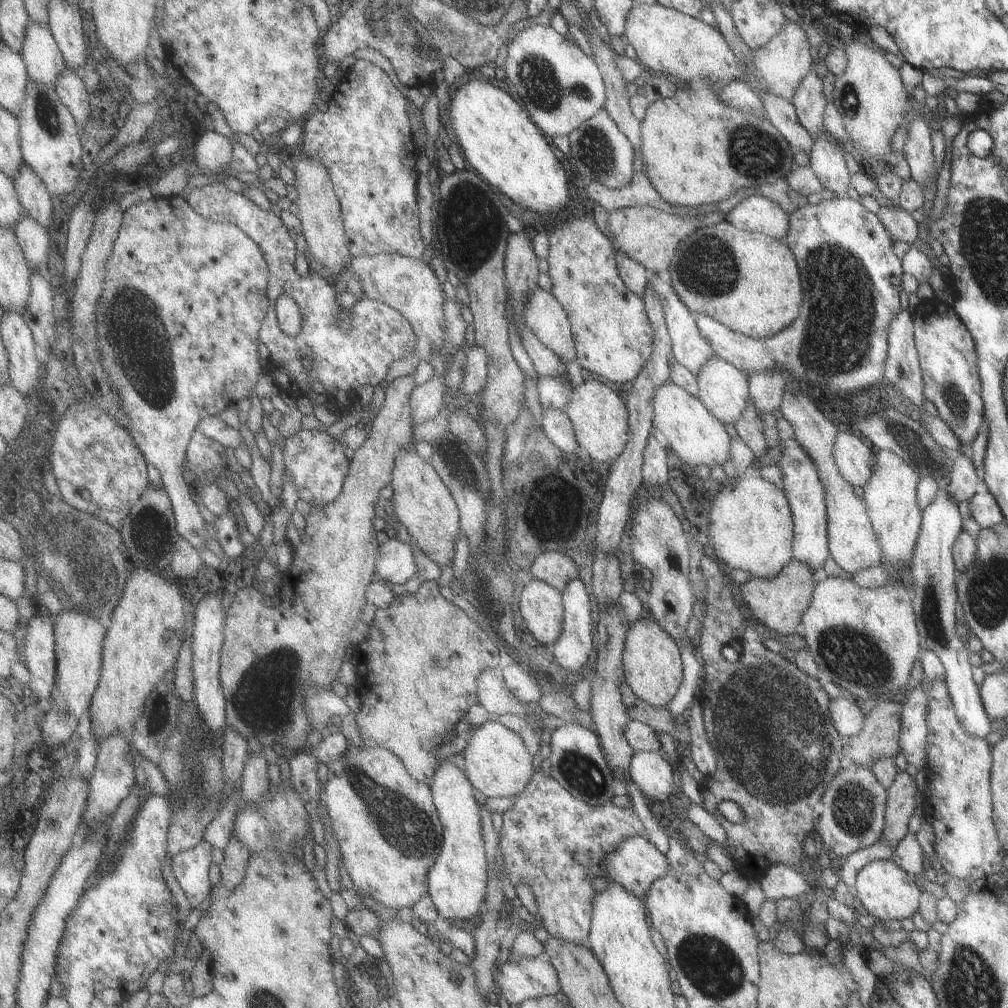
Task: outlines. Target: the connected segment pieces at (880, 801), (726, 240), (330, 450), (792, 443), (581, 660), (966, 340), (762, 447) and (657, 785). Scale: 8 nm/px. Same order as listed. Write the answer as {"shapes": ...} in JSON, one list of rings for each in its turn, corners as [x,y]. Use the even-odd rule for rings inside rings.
{"shapes":[[[[851,763],[841,768],[822,795],[822,814],[814,828],[819,844],[826,844],[836,856],[846,858],[854,851],[869,847],[881,838],[887,790],[876,780],[868,767]]],[[[728,220],[718,225],[697,228],[676,247],[666,277],[672,288],[692,312],[716,319],[730,330],[761,339],[784,330],[798,316],[802,287],[798,264],[782,240],[754,231],[737,229]]],[[[302,429],[286,440],[285,462],[300,498],[313,506],[333,503],[343,493],[352,466],[343,440],[337,440],[325,430],[314,429]]],[[[795,438],[783,442],[783,451],[777,466],[782,469],[786,498],[793,518],[792,558],[808,565],[813,572],[820,570],[829,557],[827,543],[827,508],[824,487],[819,479],[816,467],[806,451]]],[[[580,578],[568,582],[561,590],[561,595],[564,607],[563,627],[558,640],[554,642],[554,651],[552,652],[554,663],[562,666],[562,670],[566,669],[573,673],[580,673],[594,648],[594,640],[592,640],[592,623],[594,619],[590,615],[590,610],[593,610],[593,607],[590,606],[590,596],[588,596],[588,592]]],[[[936,297],[920,300],[913,317],[913,337],[923,378],[923,395],[934,403],[938,416],[959,438],[961,448],[971,446],[983,417],[981,382],[975,342],[952,306]]],[[[749,398],[745,411],[735,425],[739,439],[747,444],[755,457],[761,457],[769,448],[764,436],[764,427],[759,412]]],[[[635,751],[629,762],[629,778],[638,785],[645,797],[651,800],[664,801],[671,799],[678,782],[676,768],[664,758],[662,752]]]]}

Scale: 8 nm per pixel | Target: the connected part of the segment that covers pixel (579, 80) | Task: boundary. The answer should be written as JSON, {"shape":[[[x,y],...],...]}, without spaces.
{"shape":[[[534,23],[522,31],[518,31],[512,42],[509,42],[507,51],[508,54],[503,65],[506,71],[506,80],[512,82],[512,90],[516,91],[521,104],[524,105],[528,114],[531,114],[536,126],[539,126],[540,130],[544,130],[547,138],[554,135],[569,135],[604,106],[605,84],[594,59],[590,55],[586,55],[572,41],[556,32],[550,25]]]}

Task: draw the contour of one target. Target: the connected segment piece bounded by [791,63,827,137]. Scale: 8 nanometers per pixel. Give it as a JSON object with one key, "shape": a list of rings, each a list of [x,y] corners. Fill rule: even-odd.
{"shape":[[[815,64],[800,81],[792,102],[797,112],[799,123],[813,136],[820,136],[826,131],[823,127],[823,114],[827,105],[822,92],[822,79],[815,71]]]}

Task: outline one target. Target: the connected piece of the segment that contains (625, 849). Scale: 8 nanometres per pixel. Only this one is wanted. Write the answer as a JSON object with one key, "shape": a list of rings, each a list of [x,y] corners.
{"shape":[[[626,837],[624,842],[617,846],[615,851],[611,851],[605,858],[605,867],[608,871],[608,879],[614,883],[620,883],[627,891],[639,899],[643,899],[653,882],[663,877],[671,868],[666,855],[660,853],[658,849],[644,837]]]}

